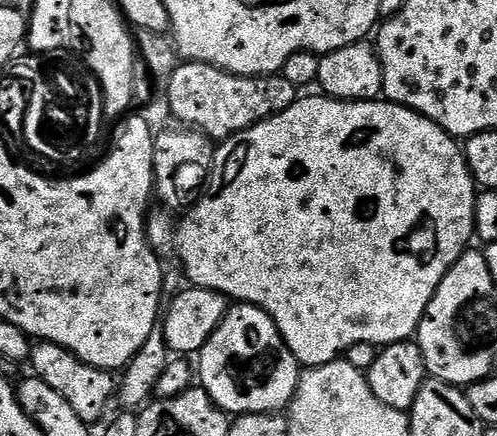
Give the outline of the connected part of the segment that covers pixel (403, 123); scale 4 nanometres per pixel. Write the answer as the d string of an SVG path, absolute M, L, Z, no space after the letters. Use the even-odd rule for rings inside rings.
M316 93L317 95L309 95L298 98L297 102L292 103L283 113L273 115L269 119L265 119L262 123L256 123L254 127L249 127L246 131L240 131L231 136L230 139L224 140L213 152L213 169L209 173L209 182L204 188L203 194L198 198L192 207L188 208L185 220L177 227L177 232L173 235L173 223L168 219L170 216L150 214L147 219L147 230L149 232L149 244L153 246L154 251L164 252L164 247L169 247L173 243L173 247L177 250L177 259L180 270L185 272L185 278L194 287L206 287L212 291L217 291L220 295L228 297L233 301L242 303L250 303L259 309L263 309L275 321L275 325L279 329L279 333L283 337L283 341L291 349L291 353L296 357L302 368L321 367L325 363L332 363L335 359L340 359L345 352L351 349L351 345L359 345L360 343L371 343L374 345L388 345L391 343L403 343L412 340L417 334L417 326L421 324L423 313L427 309L427 305L431 301L431 297L435 293L435 289L439 289L439 281L443 281L443 277L447 273L447 269L451 269L451 265L455 265L455 261L459 261L459 257L464 251L470 250L471 244L475 239L475 201L479 194L479 188L473 182L473 174L465 160L465 152L462 144L458 142L454 136L446 133L439 125L435 125L427 117L423 117L417 111L412 111L406 107L401 107L397 103L388 101L370 101L368 103L347 103L343 99L331 99L324 93Z

